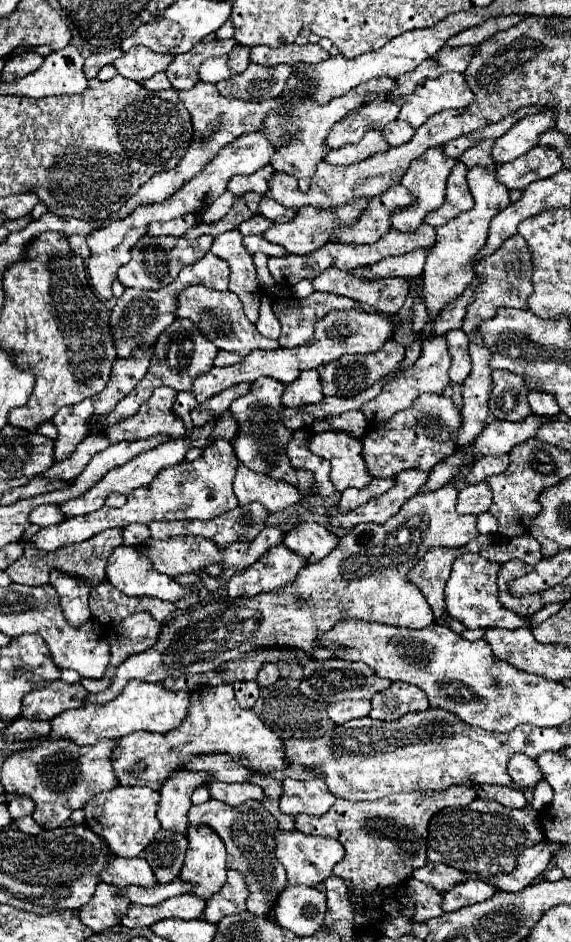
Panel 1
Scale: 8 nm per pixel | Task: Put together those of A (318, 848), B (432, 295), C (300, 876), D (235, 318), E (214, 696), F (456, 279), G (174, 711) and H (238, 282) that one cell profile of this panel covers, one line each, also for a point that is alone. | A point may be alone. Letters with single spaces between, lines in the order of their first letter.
A C
B F
D
E
G
H

